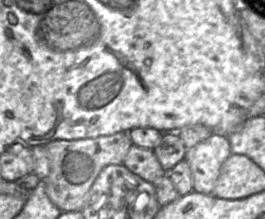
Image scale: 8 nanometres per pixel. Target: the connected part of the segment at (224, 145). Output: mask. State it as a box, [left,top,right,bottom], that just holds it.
[184,132,232,194]

